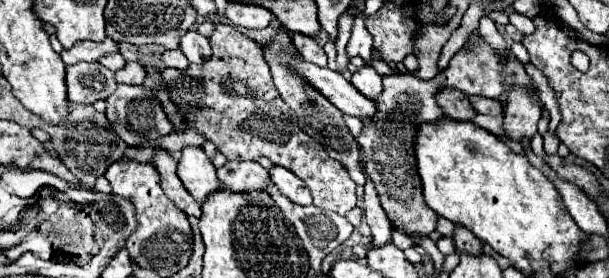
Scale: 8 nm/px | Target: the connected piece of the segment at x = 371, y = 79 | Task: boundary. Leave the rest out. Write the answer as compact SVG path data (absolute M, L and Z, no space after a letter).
M363 66L359 68L351 78L349 82L365 96L369 98L375 98L379 92L381 92L381 76L371 68L371 66Z

